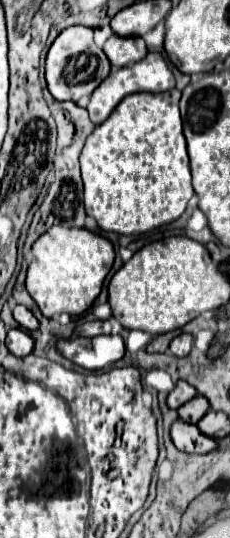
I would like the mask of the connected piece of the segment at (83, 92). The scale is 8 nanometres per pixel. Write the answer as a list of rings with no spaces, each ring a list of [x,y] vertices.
[[[75,25],[63,29],[53,45],[47,51],[45,59],[45,81],[49,93],[59,101],[75,101],[83,103],[85,99],[97,89],[97,85],[109,75],[109,59],[105,57],[103,49],[93,41],[93,29]]]

